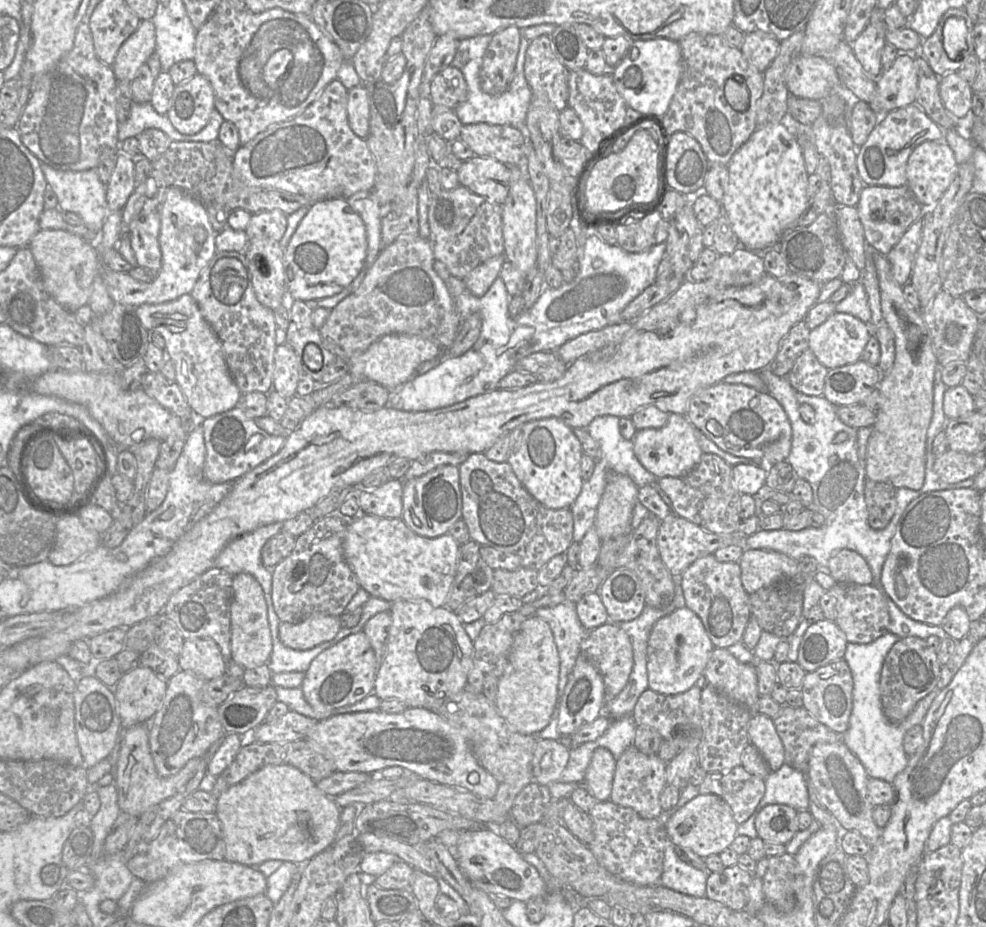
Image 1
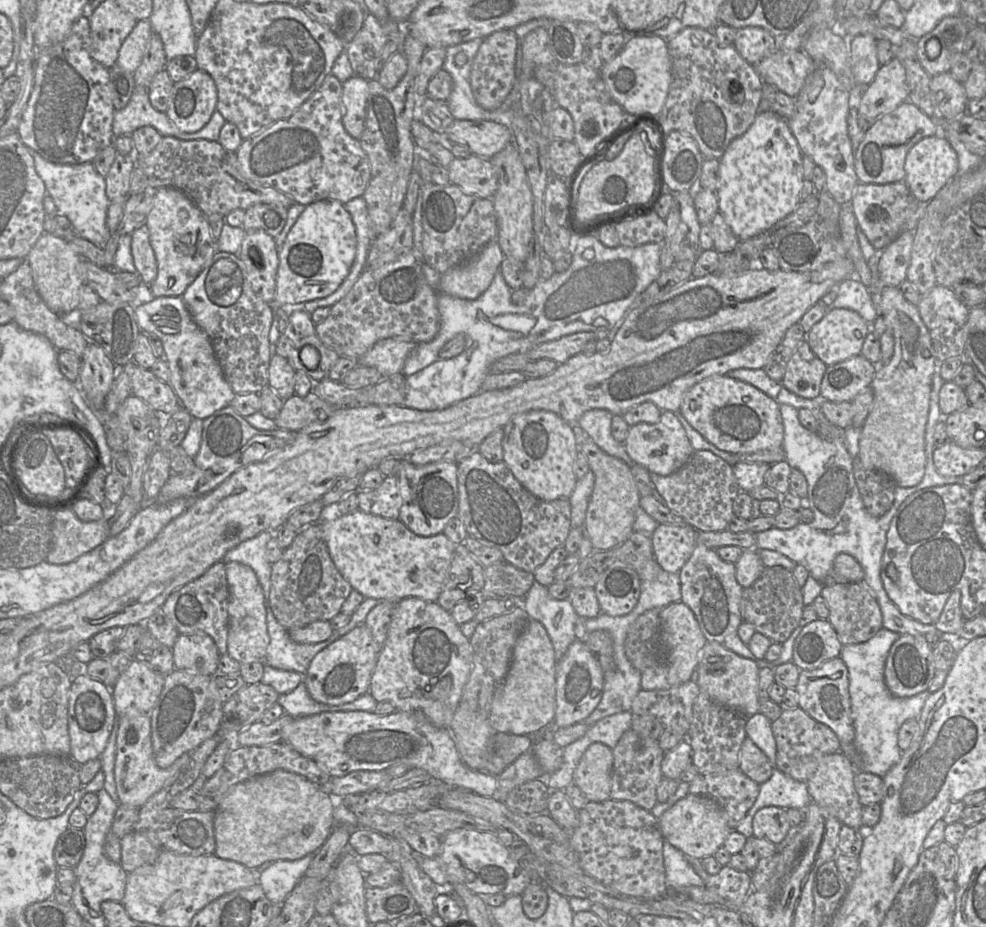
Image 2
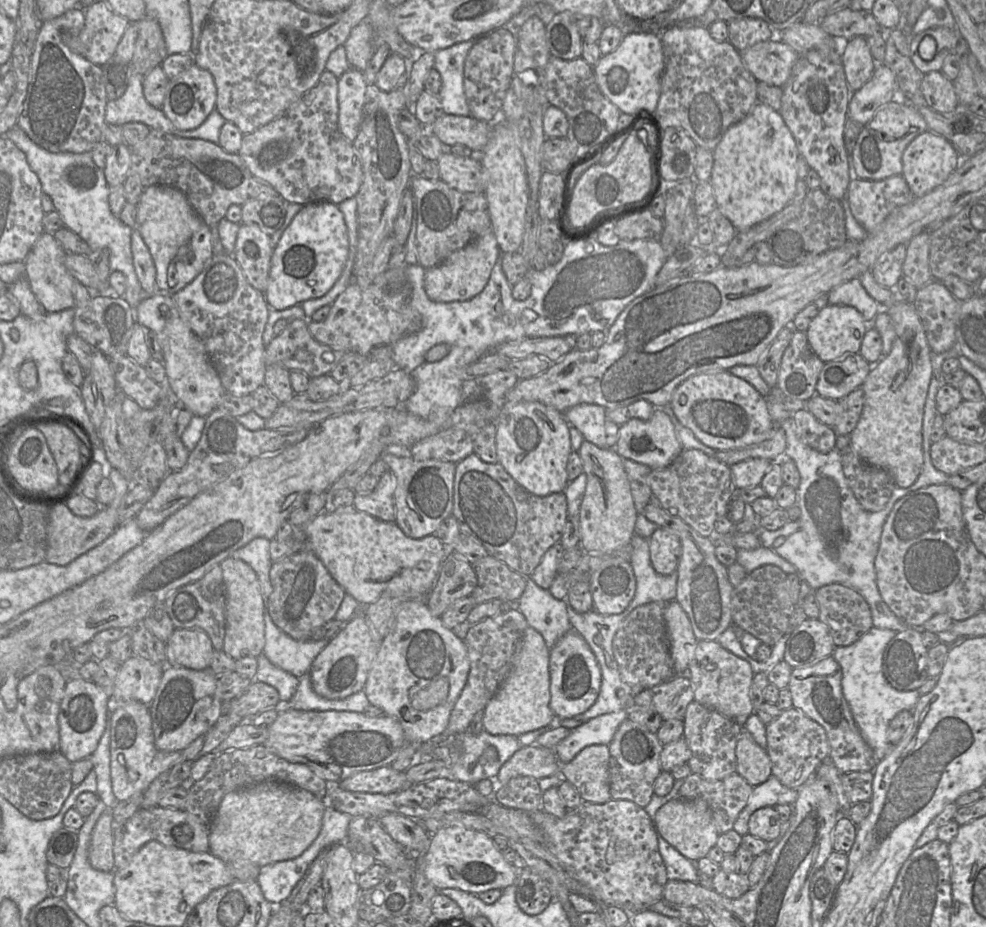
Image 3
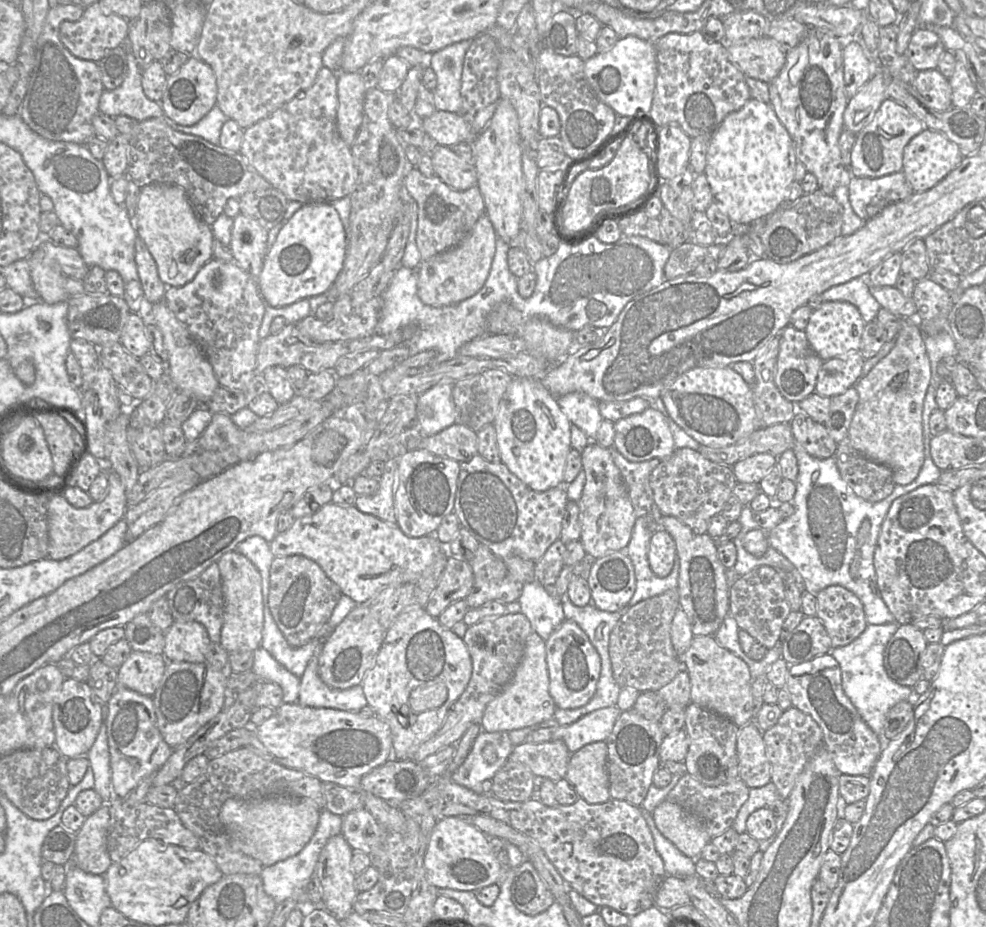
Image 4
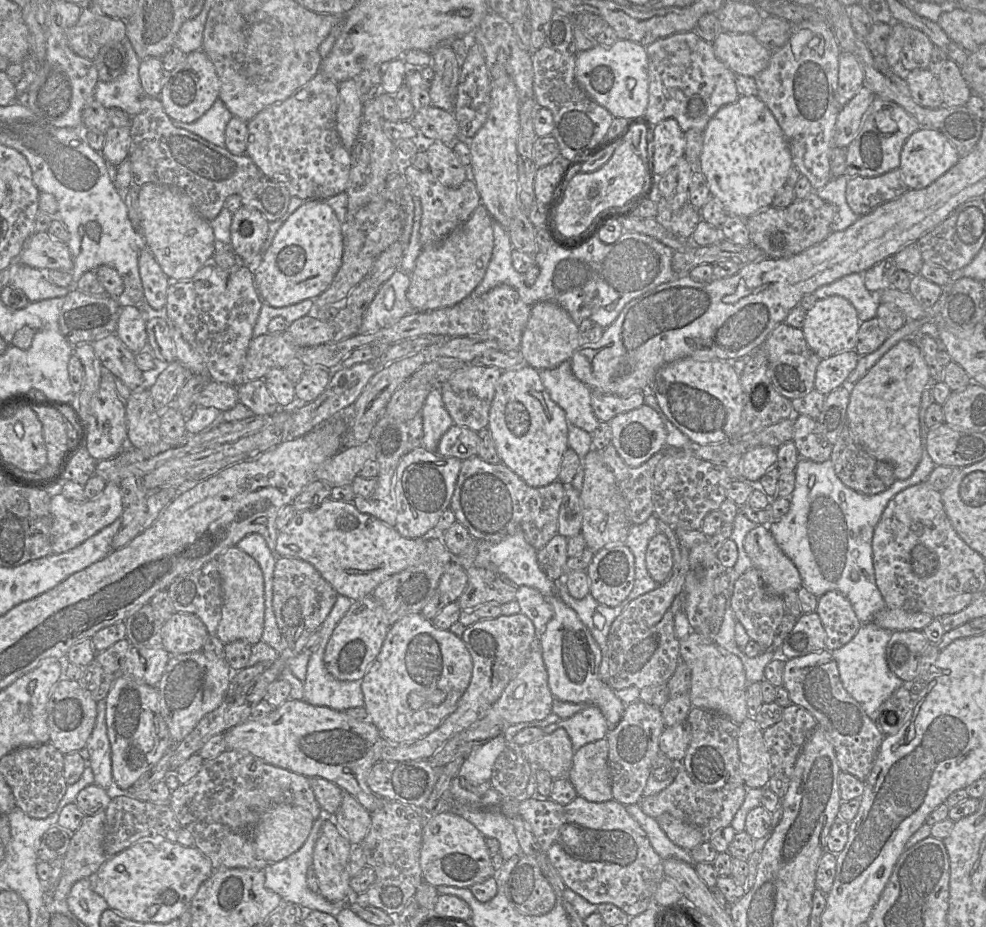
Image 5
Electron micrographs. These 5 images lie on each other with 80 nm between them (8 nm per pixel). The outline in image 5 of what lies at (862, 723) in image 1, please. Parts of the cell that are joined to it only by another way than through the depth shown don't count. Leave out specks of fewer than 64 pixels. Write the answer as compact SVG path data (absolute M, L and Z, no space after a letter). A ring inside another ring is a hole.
M873 622L863 623L856 635L844 646L830 651L837 663L843 688L863 708L867 716L876 723L881 704L897 689L911 689L911 682L896 677L886 661L886 646L893 631L881 628Z

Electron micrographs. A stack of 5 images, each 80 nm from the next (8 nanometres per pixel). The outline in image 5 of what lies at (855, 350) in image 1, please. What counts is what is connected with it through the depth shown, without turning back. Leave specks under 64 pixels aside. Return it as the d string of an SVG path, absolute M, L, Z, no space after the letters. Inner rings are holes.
M834 295L818 299L813 307L806 311L801 330L810 349L818 358L825 359L841 352L854 350L859 326L860 320L853 305L844 297Z

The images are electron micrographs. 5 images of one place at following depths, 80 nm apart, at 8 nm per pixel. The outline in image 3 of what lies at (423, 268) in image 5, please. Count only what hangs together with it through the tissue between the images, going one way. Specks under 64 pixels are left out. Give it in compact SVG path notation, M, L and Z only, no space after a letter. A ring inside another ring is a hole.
M492 230L477 237L465 247L450 254L440 264L425 269L424 288L435 302L466 301L480 294L487 285L491 271L500 255L500 248Z

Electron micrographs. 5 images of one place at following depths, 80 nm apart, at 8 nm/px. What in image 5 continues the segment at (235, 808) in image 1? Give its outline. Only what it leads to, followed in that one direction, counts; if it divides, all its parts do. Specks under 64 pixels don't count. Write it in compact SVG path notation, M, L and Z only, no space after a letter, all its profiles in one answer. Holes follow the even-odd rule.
M280 804L266 810L252 831L257 853L268 863L287 858L306 842L314 821L300 806Z

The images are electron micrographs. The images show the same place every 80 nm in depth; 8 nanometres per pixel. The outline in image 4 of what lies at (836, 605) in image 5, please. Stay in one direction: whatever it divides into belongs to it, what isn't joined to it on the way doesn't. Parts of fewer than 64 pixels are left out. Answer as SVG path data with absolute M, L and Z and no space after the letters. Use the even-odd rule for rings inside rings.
M831 585L817 595L816 617L831 638L832 649L846 646L866 629L863 604L851 591L840 585Z

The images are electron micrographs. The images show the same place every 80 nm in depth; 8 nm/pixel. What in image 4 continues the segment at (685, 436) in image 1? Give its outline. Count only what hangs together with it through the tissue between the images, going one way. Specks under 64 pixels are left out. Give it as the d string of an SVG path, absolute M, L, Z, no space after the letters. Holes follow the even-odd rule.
M649 406L641 413L630 415L614 423L614 447L631 462L648 461L653 458L663 460L676 449L670 428L657 409Z

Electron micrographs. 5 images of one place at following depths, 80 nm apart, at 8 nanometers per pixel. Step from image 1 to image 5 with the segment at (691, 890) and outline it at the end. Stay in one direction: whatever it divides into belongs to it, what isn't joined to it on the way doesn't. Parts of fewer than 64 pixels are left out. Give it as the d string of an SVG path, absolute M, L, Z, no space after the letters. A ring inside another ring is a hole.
M638 804L625 805L625 807L627 812L645 831L652 848L662 860L674 858L682 860L687 864L696 864L693 863L690 851L684 850L670 841L659 827L656 819L646 815Z

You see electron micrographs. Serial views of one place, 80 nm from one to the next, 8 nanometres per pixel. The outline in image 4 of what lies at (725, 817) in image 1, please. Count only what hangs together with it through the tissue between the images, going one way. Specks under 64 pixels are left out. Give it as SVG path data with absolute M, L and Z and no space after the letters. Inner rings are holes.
M664 800L652 816L662 835L689 858L699 858L702 849L711 842L704 821L676 803Z

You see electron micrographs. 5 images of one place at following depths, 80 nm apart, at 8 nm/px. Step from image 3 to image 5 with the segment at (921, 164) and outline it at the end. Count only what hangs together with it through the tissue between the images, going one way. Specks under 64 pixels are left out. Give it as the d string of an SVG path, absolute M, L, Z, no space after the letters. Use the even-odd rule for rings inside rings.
M920 127L906 140L900 171L909 189L923 189L944 175L960 159L957 149L939 131Z

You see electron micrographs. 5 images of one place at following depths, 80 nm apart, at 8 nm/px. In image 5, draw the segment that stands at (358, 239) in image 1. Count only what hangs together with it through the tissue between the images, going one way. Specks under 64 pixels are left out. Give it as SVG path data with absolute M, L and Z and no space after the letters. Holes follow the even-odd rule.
M306 200L285 221L271 246L253 271L254 282L262 301L272 307L285 307L306 299L315 299L332 283L342 264L344 237L334 211L323 200Z

